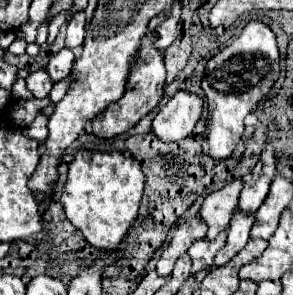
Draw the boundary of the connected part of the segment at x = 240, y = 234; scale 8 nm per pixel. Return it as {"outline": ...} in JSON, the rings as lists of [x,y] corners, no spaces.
{"outline":[[[240,209],[232,215],[226,247],[222,247],[214,257],[214,267],[228,263],[238,251],[242,251],[250,239],[250,229],[254,225],[254,213],[240,213]]]}

